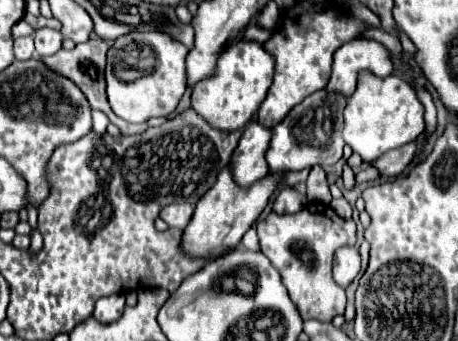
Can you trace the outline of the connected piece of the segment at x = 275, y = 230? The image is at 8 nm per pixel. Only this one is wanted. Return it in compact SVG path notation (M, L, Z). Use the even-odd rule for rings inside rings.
M315 202L315 204L305 206L305 210L301 210L297 214L271 212L265 220L257 222L257 234L259 234L261 252L273 262L273 266L277 266L281 280L285 282L285 288L287 288L291 300L297 304L303 320L315 318L321 322L329 322L333 316L345 312L345 290L335 284L335 280L331 276L331 262L333 262L333 254L337 248L355 244L357 238L355 238L353 220L343 220L341 216L337 216L337 212L329 204Z

